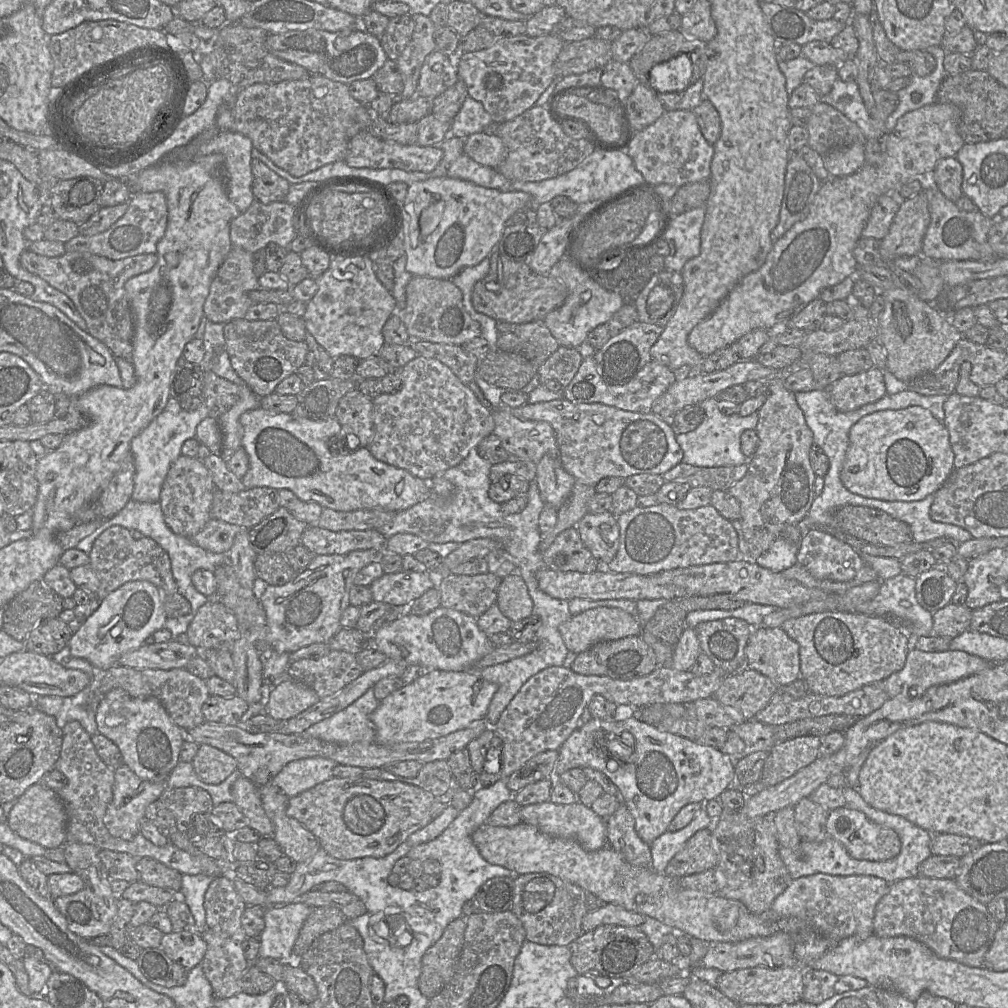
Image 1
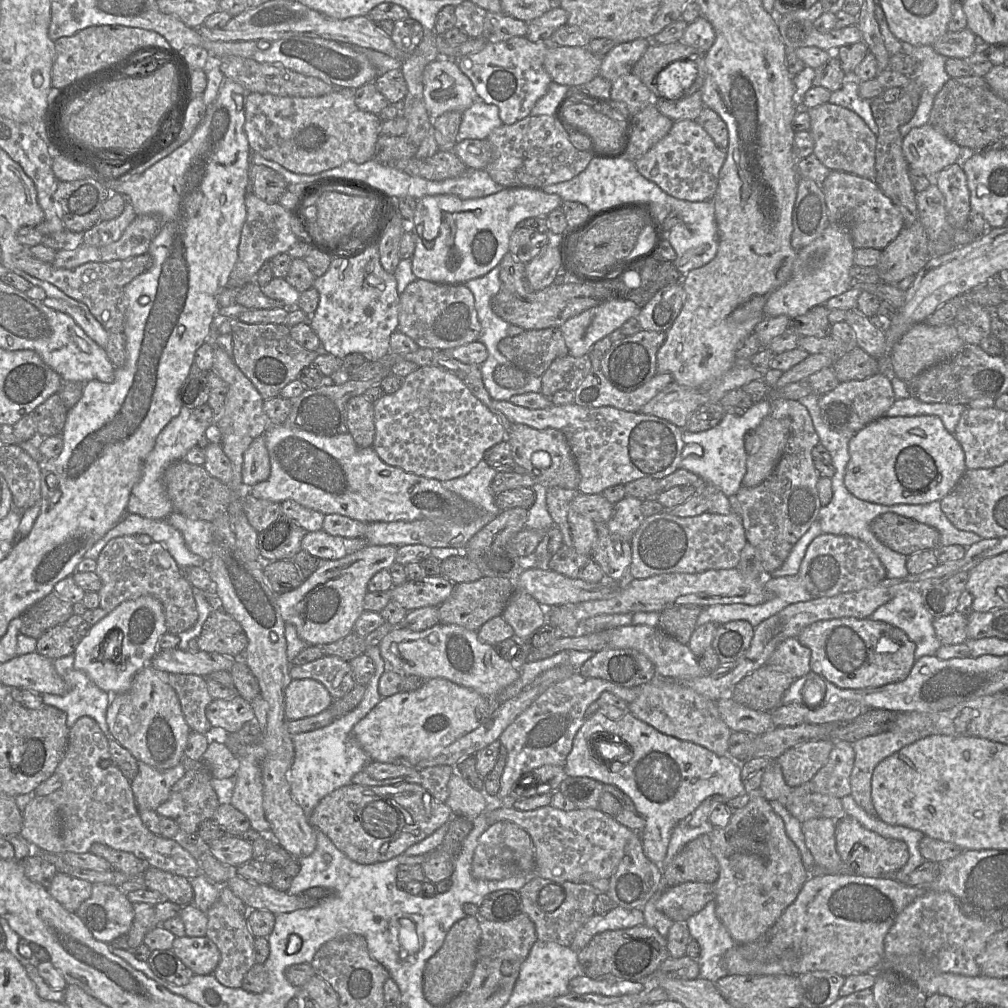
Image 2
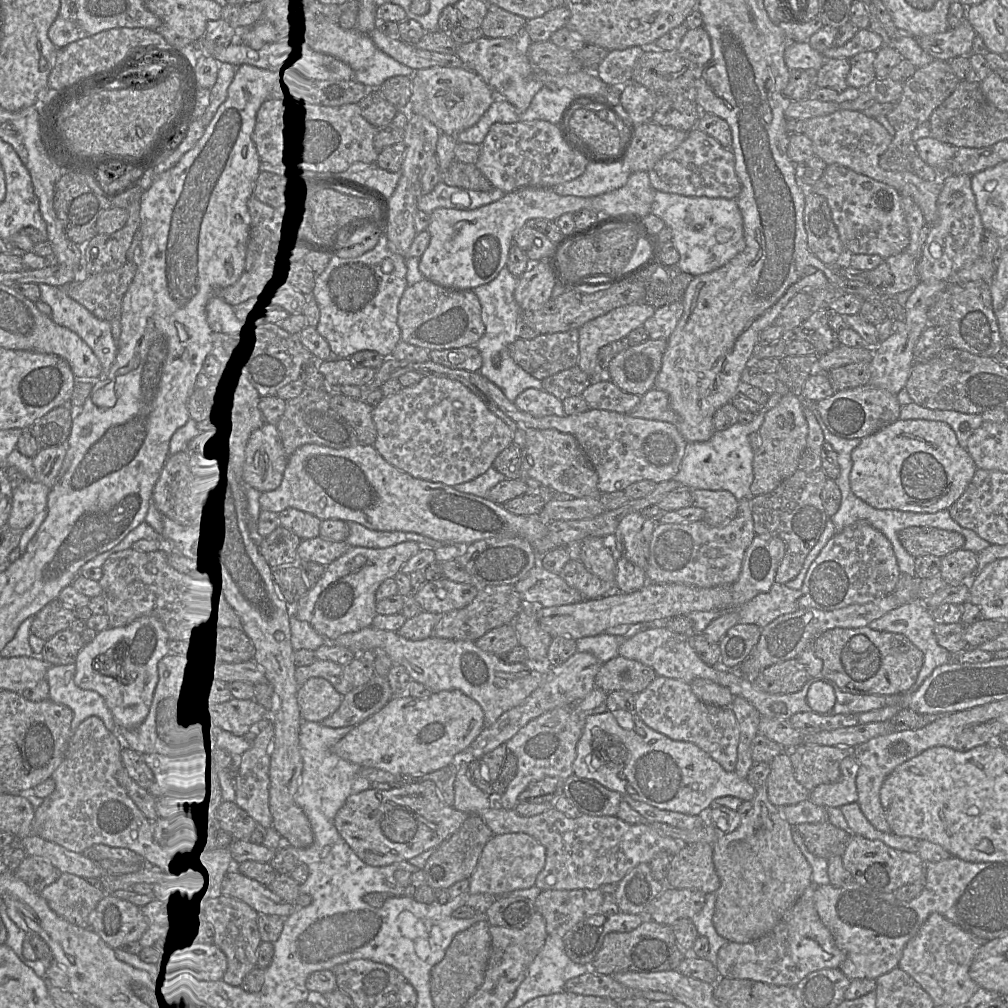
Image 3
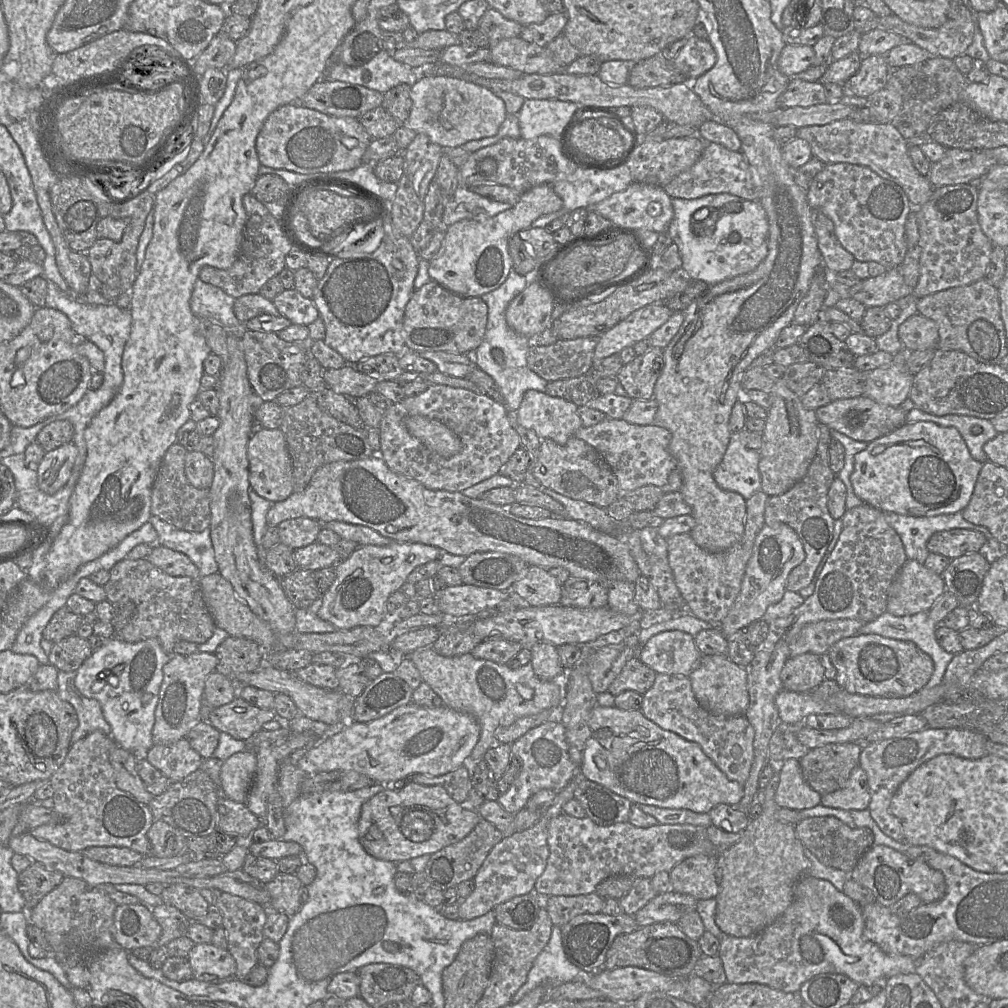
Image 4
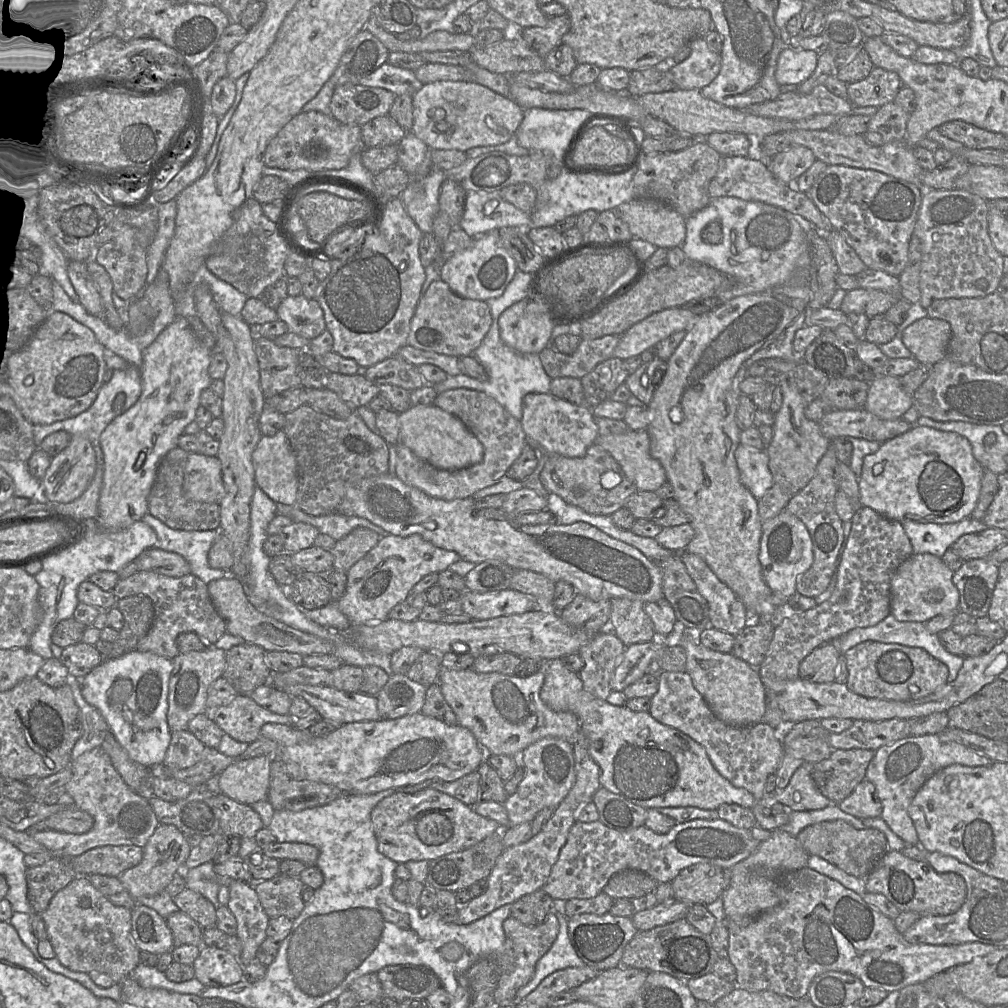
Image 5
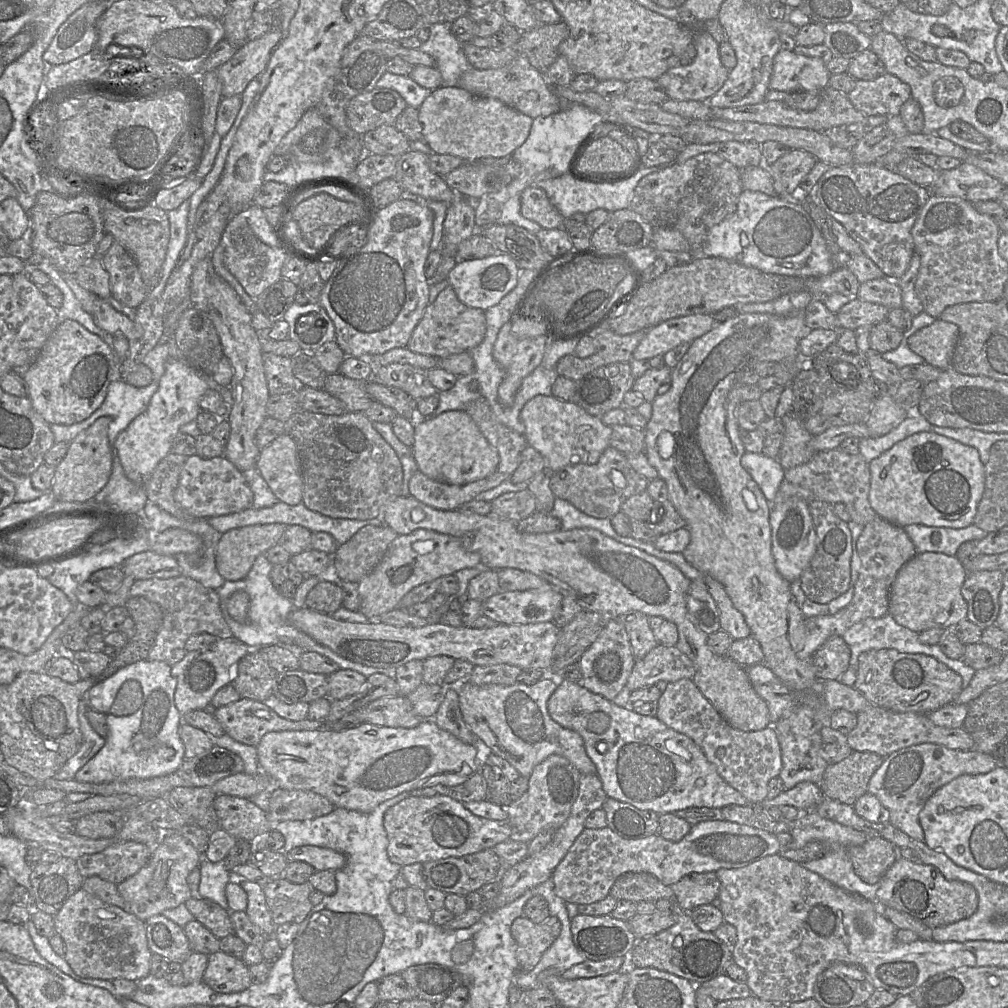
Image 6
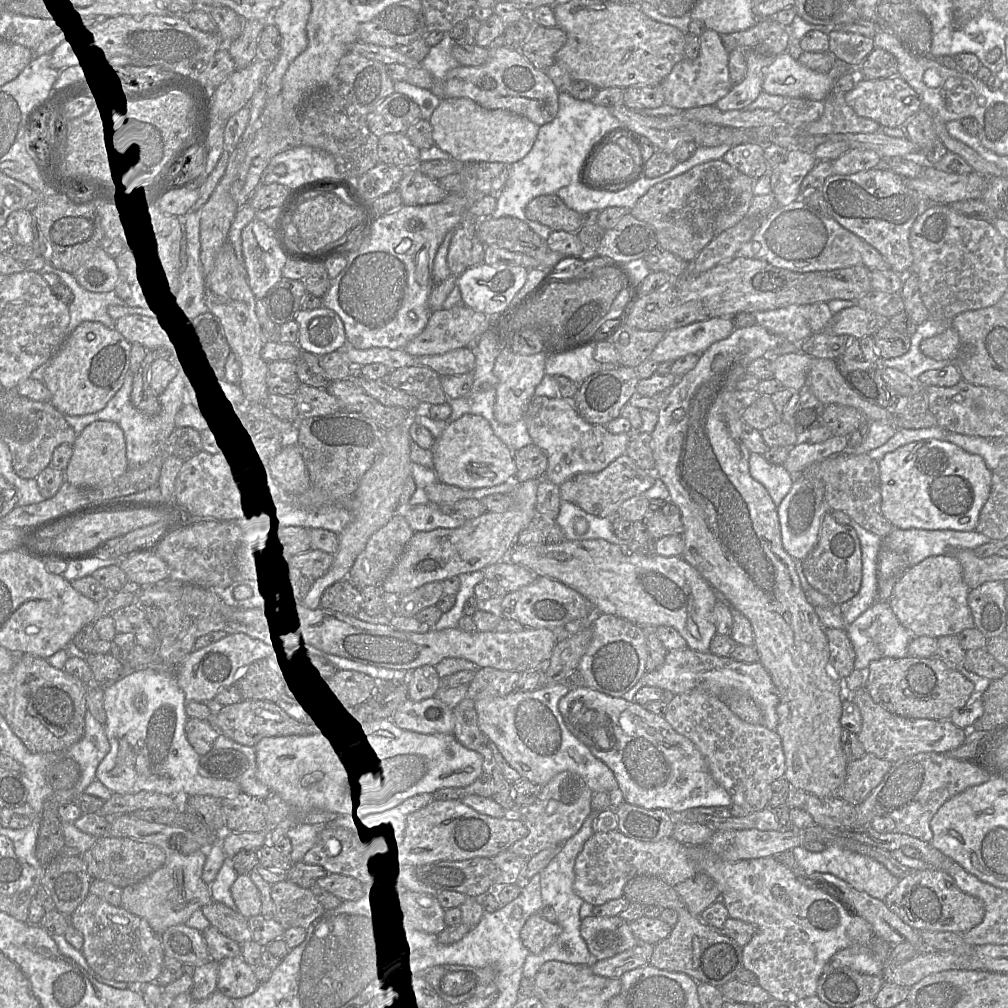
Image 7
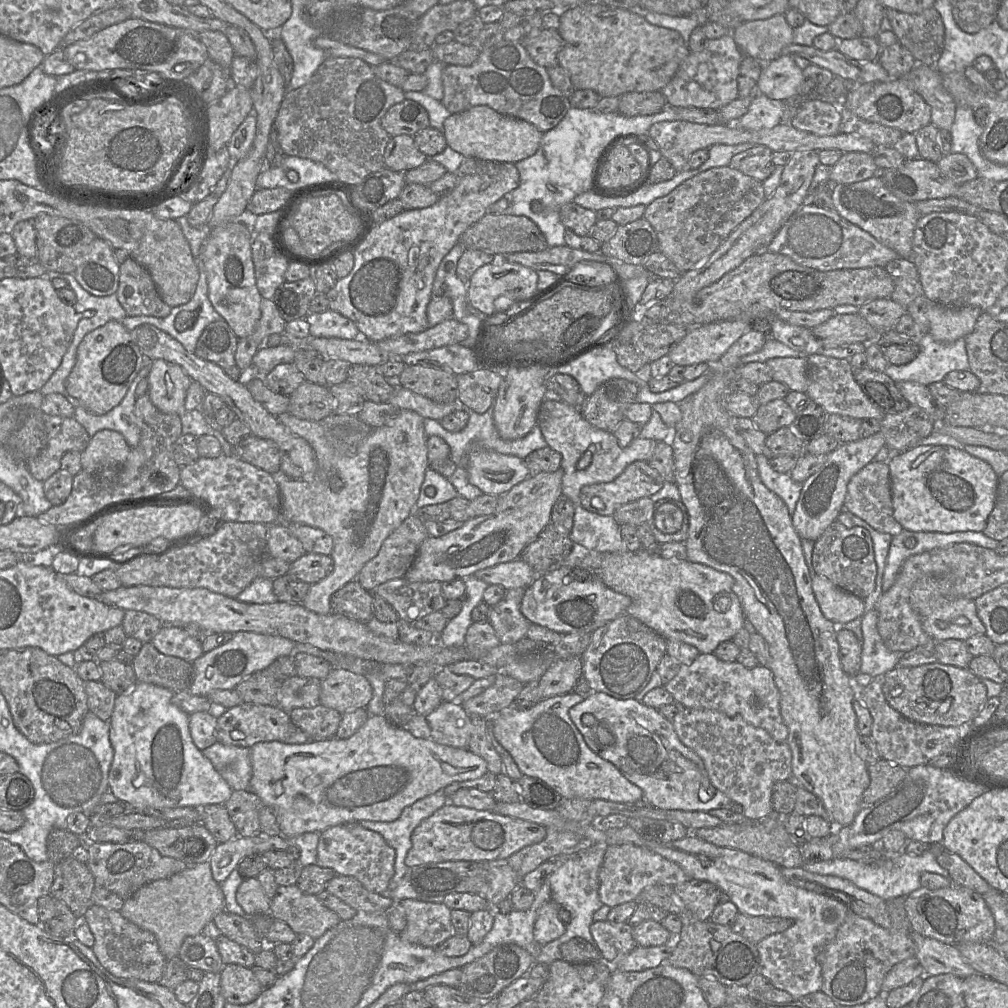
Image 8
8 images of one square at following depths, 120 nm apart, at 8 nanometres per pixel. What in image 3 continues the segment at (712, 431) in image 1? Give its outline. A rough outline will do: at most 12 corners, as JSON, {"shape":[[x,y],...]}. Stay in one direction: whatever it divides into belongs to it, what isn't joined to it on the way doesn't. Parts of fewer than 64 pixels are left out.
{"shape":[[777,392],[747,424],[688,442],[673,479],[691,490],[753,497],[749,435],[779,403]]}

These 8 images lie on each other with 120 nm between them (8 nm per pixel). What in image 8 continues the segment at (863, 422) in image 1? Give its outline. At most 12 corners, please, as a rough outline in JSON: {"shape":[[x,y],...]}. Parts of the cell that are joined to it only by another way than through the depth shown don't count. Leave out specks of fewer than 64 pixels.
{"shape":[[920,445],[889,462],[912,532],[983,532],[999,476]]}

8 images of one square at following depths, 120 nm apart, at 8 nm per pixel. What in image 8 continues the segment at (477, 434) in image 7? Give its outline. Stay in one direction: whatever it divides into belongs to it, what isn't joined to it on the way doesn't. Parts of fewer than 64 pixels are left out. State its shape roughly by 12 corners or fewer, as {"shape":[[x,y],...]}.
{"shape":[[473,445],[465,467],[500,497],[530,477],[523,459]]}

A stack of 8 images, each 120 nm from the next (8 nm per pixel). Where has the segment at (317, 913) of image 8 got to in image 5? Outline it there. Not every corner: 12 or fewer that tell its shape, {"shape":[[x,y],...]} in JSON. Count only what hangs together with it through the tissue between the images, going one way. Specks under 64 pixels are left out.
{"shape":[[298,878],[254,883],[266,914],[294,920],[305,908]]}

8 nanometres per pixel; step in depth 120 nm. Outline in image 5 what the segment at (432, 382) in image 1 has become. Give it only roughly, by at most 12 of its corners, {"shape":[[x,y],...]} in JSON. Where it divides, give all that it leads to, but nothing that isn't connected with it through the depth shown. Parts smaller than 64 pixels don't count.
{"shape":[[467,388],[433,405],[459,418],[483,445],[480,463],[448,471],[401,442],[396,476],[447,501],[506,475],[526,445],[520,421]]}

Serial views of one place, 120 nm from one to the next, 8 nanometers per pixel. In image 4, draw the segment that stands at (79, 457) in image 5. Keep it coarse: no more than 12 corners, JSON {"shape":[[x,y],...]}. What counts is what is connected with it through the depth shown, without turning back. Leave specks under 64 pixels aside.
{"shape":[[74,443],[46,452],[36,469],[38,488],[55,494],[78,456]]}

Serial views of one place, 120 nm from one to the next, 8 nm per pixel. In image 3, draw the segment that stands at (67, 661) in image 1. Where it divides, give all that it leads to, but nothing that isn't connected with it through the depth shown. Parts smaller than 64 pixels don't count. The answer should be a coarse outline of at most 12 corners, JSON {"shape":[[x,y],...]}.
{"shape":[[50,665],[49,699],[73,711],[71,736],[82,721],[99,717],[118,728],[104,698],[74,682],[76,665]]}

